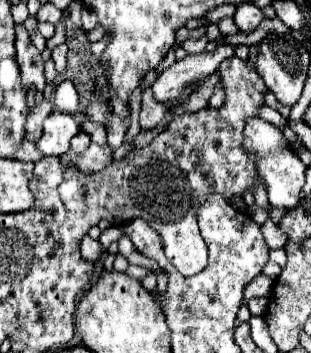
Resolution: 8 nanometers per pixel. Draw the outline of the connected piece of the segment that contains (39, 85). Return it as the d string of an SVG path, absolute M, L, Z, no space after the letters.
M16 24L16 60L22 72L24 90L34 86L38 92L42 92L46 86L44 60L36 50L36 46L32 44L28 30L22 24Z

